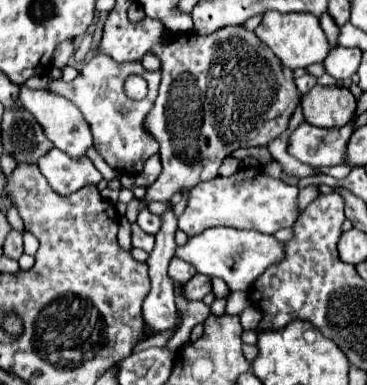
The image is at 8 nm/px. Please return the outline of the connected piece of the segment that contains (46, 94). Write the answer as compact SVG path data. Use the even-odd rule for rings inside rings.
M21 85L21 95L19 97L21 97L23 107L35 115L35 119L41 123L45 135L51 139L51 143L57 149L61 149L69 157L83 157L83 155L87 155L87 149L93 145L91 131L89 131L87 121L79 113L79 109L71 101L67 101L65 97L59 97L59 93L51 93L47 89L33 91L33 89L27 89L25 85Z

